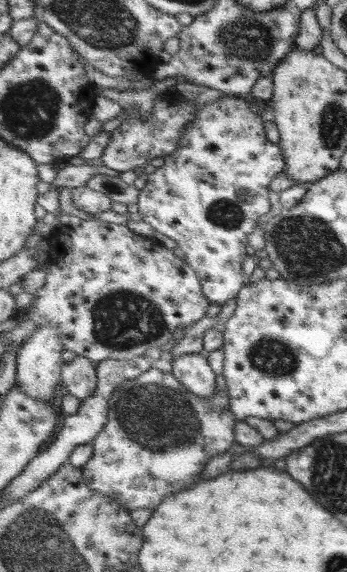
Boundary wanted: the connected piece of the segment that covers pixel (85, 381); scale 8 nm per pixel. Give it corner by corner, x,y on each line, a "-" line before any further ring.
81,356
74,358
65,363
61,374
67,393
81,402
91,399
98,390
96,363
90,359

